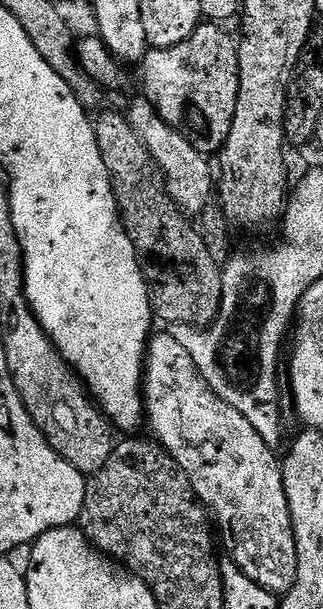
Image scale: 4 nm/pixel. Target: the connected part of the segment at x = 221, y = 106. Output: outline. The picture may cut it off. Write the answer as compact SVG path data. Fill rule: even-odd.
M199 24L194 29L192 36L188 36L188 40L180 40L180 44L176 44L172 48L164 48L163 50L147 49L145 58L140 63L142 69L142 90L141 93L156 108L158 115L164 121L175 128L180 128L182 133L190 139L190 143L198 150L199 154L214 156L221 151L222 146L228 140L228 132L232 132L232 116L236 116L236 100L240 92L240 68L238 67L238 42L232 35L218 24Z

